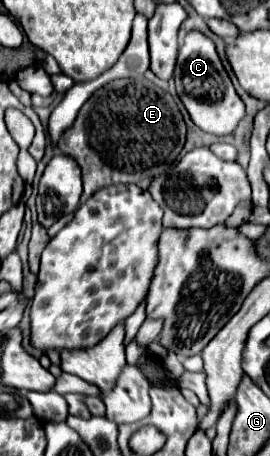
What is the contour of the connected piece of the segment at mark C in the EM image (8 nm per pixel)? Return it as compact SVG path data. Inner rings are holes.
M190 30L184 36L184 42L178 50L178 62L174 70L176 90L180 100L184 102L192 122L208 134L224 136L230 134L238 122L244 118L244 102L236 94L232 80L216 52L216 44L202 32Z

